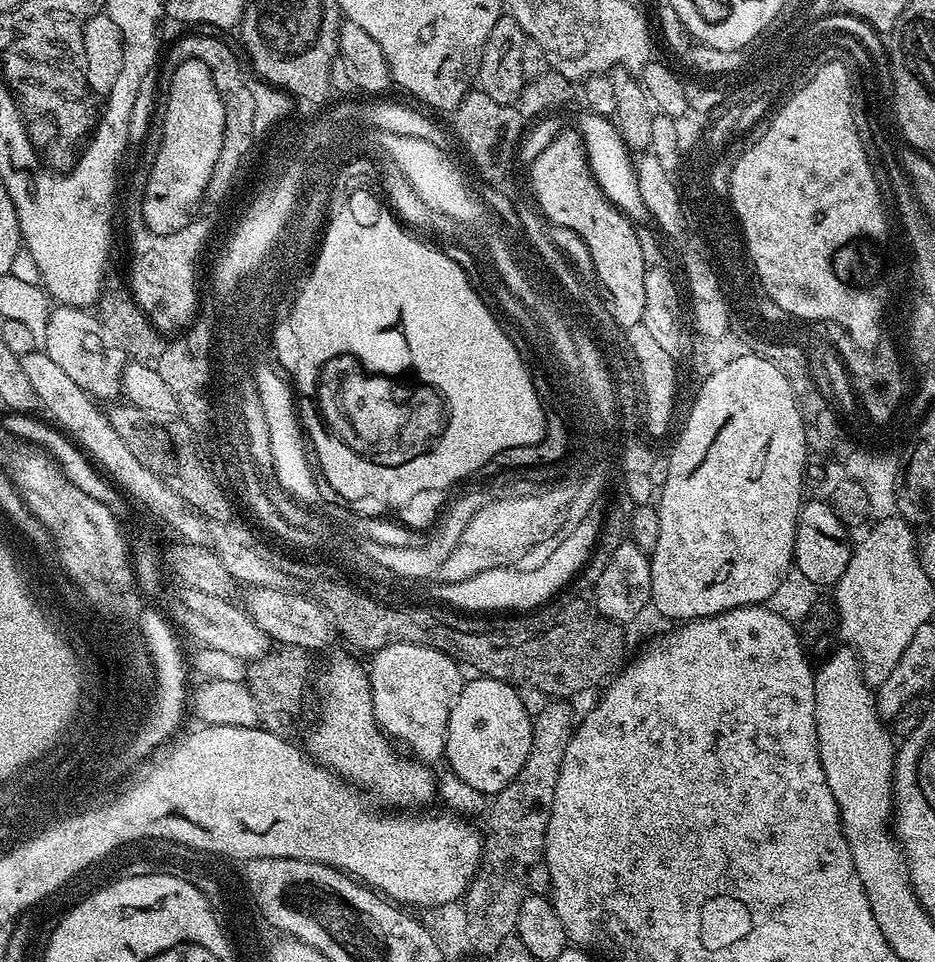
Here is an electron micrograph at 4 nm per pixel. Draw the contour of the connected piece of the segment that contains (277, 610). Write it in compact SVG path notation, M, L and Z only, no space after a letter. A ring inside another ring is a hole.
M257 586L253 587L251 592L252 621L268 635L269 641L280 646L286 644L298 646L312 654L315 654L319 648L328 648L332 643L337 643L338 633L328 609L309 595L299 596L296 590L283 592Z

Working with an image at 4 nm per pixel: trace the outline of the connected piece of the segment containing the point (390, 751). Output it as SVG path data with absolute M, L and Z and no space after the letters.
M352 656L334 657L316 684L320 691L320 721L308 736L306 751L309 757L363 790L373 801L381 800L384 803L381 805L397 804L400 807L397 809L404 810L407 804L435 801L437 777L427 763L401 751L380 727L374 718L372 687L365 665L360 665L355 660L357 657Z

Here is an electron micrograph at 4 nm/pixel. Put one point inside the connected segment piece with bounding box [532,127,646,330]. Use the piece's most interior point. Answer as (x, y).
(564, 180)

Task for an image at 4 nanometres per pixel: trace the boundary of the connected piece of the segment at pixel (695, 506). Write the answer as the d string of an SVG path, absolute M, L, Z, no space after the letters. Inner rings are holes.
M759 355L736 357L724 363L704 380L708 386L701 392L700 400L693 402L693 408L682 421L680 437L668 456L668 473L664 476L664 489L660 492L660 529L658 546L650 554L652 562L652 599L651 607L657 608L662 615L672 622L701 620L707 616L717 616L719 612L729 612L735 608L745 608L747 604L768 602L782 582L785 572L793 567L792 551L796 537L796 523L800 517L801 496L805 488L803 466L808 460L807 438L802 424L802 414L796 405L790 382L782 378L778 366L766 362Z

